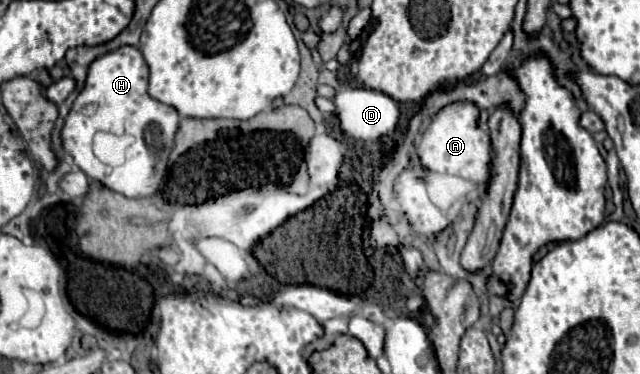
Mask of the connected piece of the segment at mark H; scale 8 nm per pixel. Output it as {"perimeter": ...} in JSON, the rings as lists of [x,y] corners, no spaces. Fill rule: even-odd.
{"perimeter":[[[123,47],[115,53],[99,57],[99,61],[91,63],[85,89],[75,99],[61,131],[63,147],[71,153],[75,165],[89,179],[97,179],[105,187],[123,193],[125,197],[149,197],[163,187],[167,157],[173,143],[171,139],[175,137],[175,131],[179,127],[179,115],[175,113],[175,109],[149,97],[147,77],[149,69],[137,47]],[[99,131],[133,137],[133,143],[125,149],[123,163],[107,165],[95,157],[93,137]]]}

